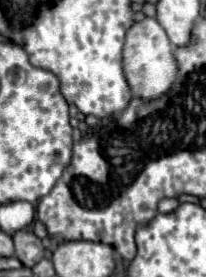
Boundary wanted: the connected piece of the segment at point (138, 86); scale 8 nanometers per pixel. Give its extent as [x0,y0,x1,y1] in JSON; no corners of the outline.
[122,18,178,102]

